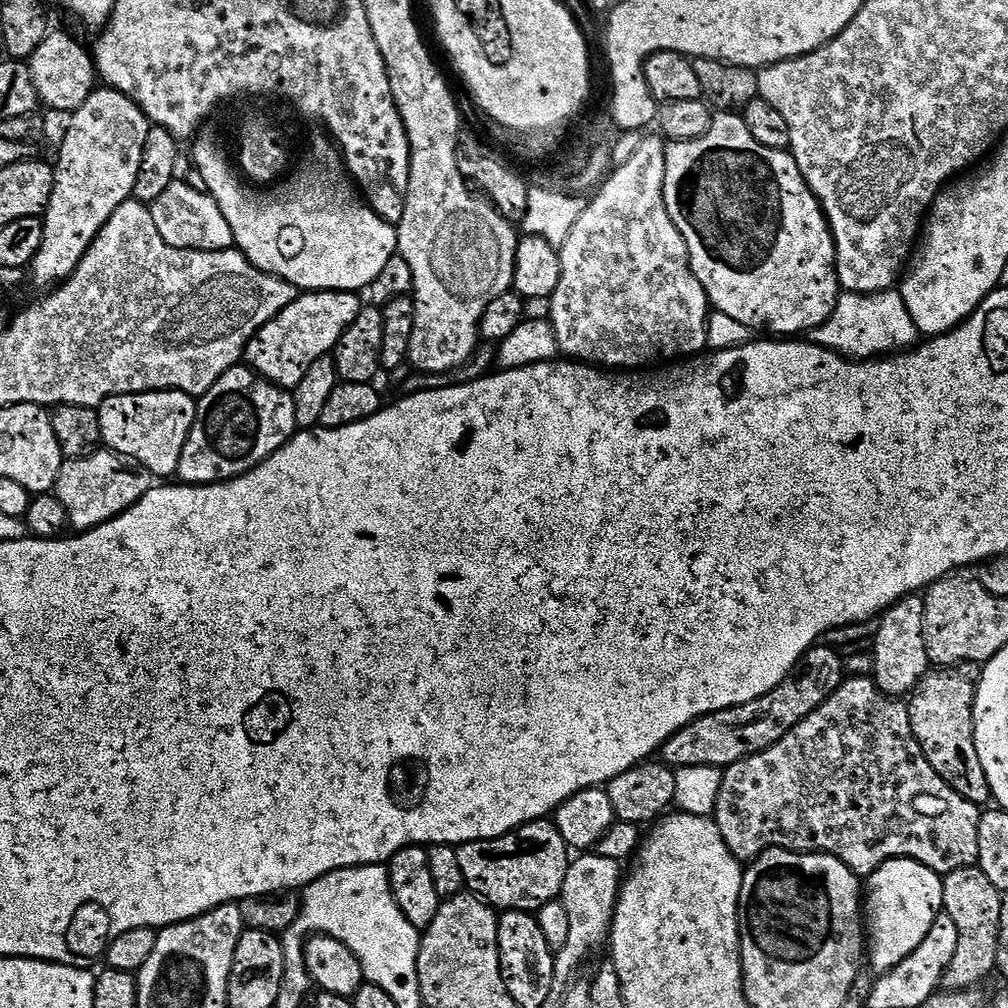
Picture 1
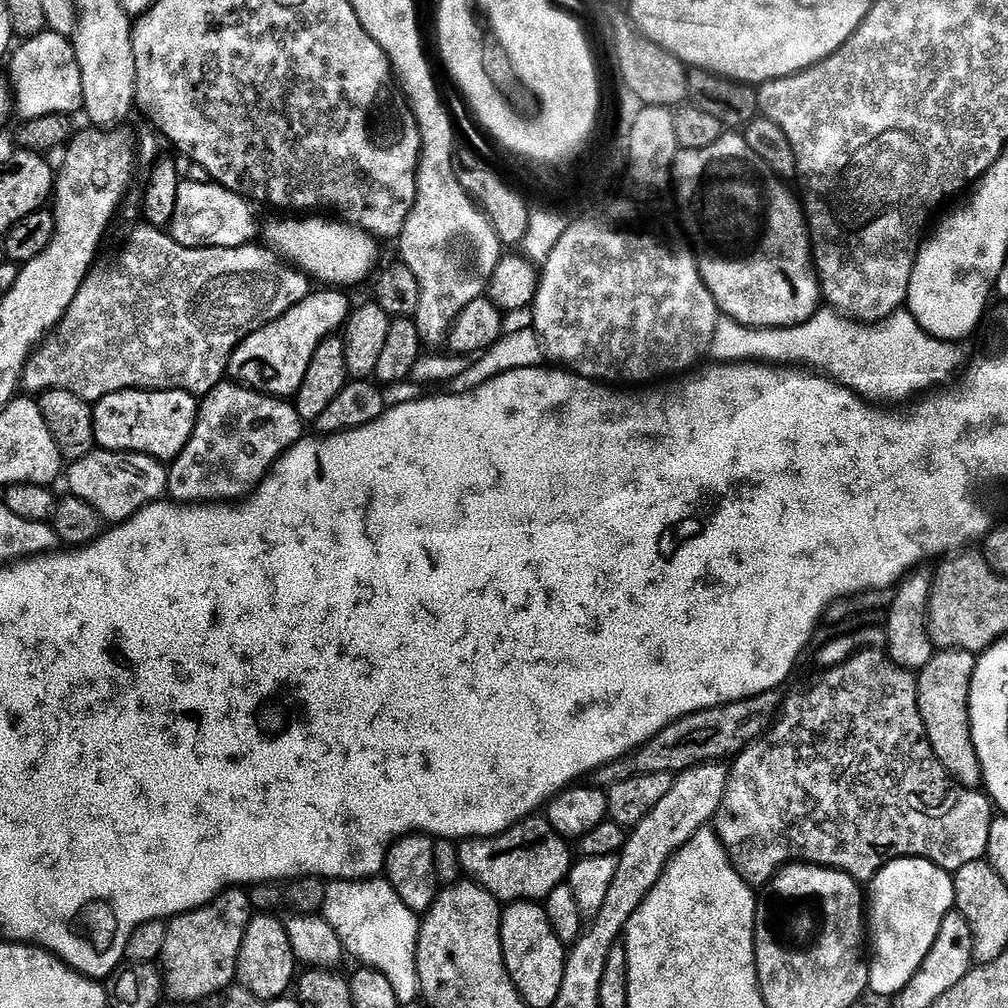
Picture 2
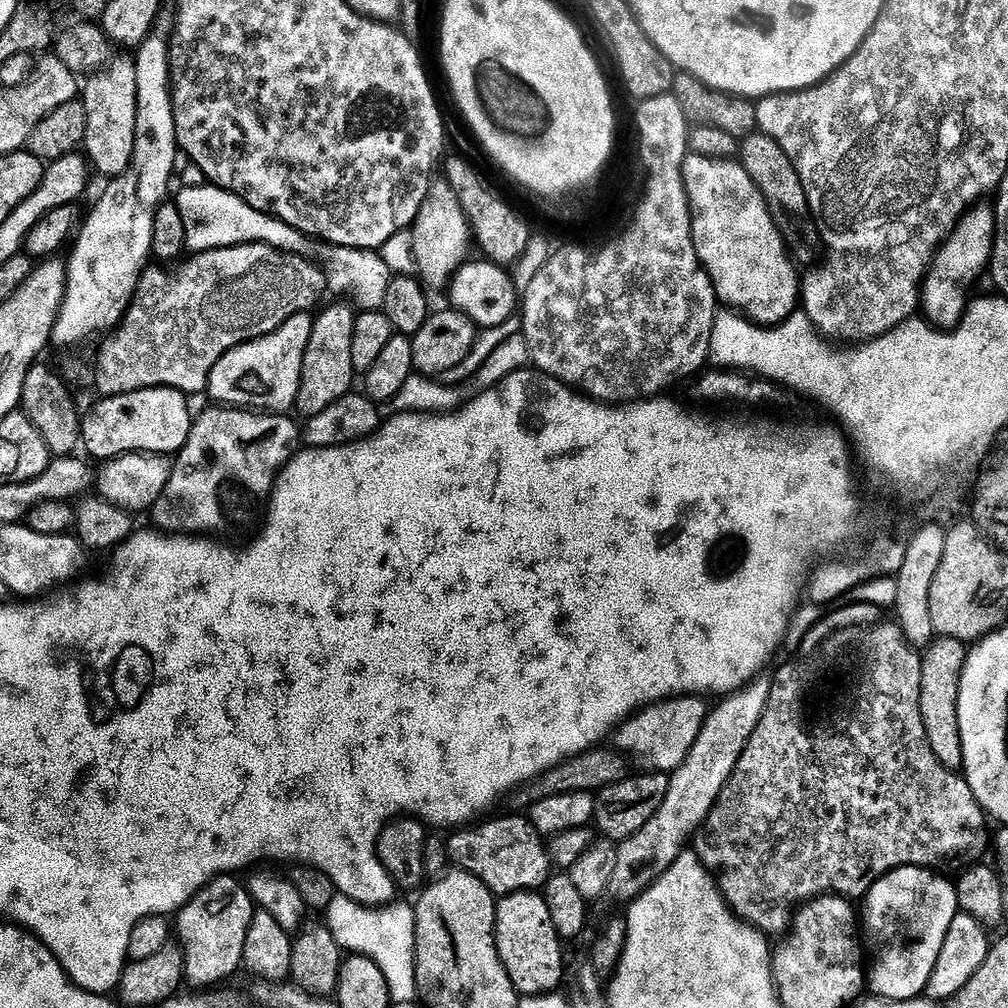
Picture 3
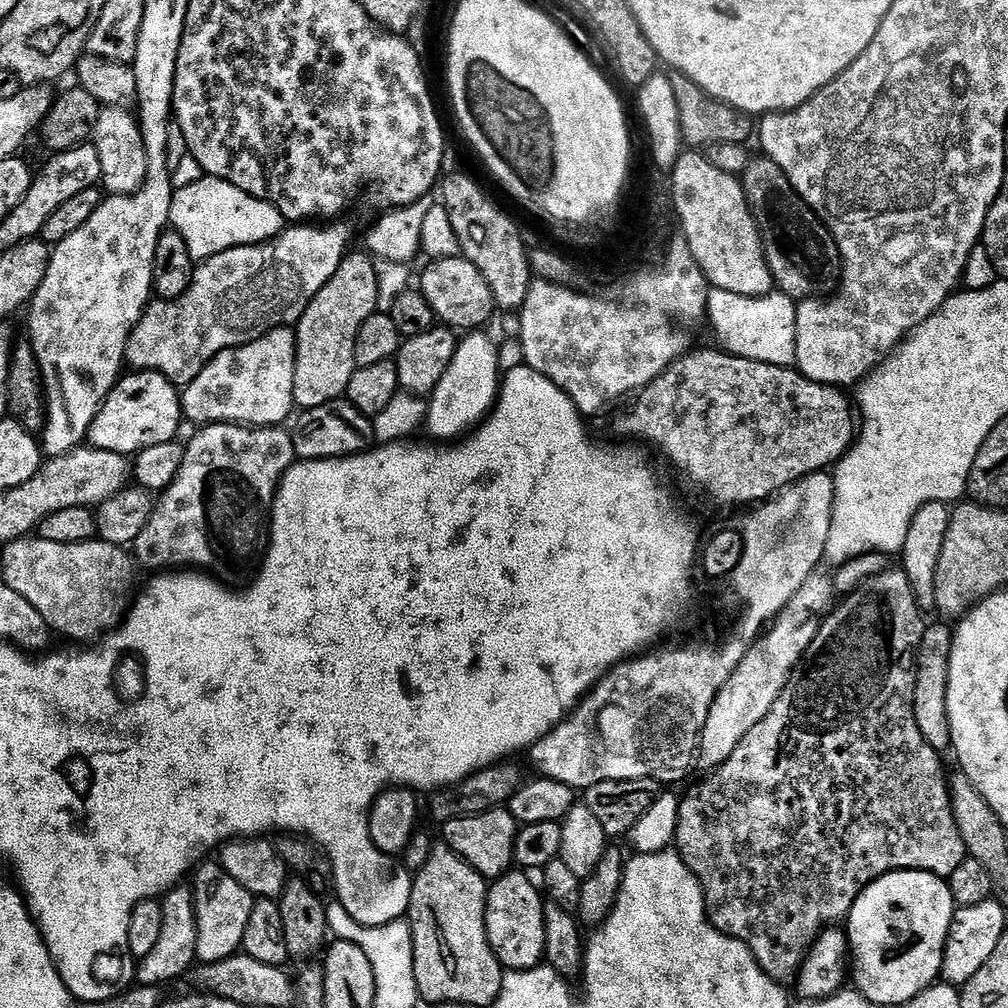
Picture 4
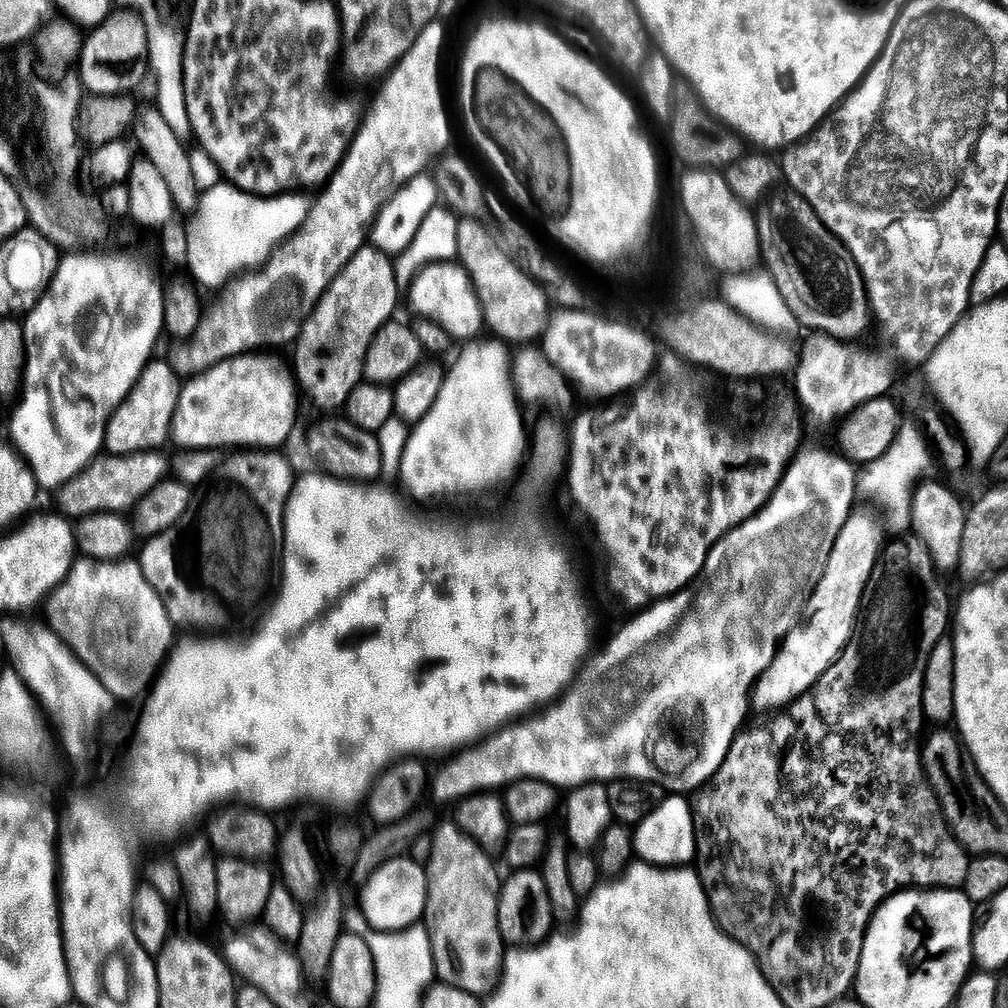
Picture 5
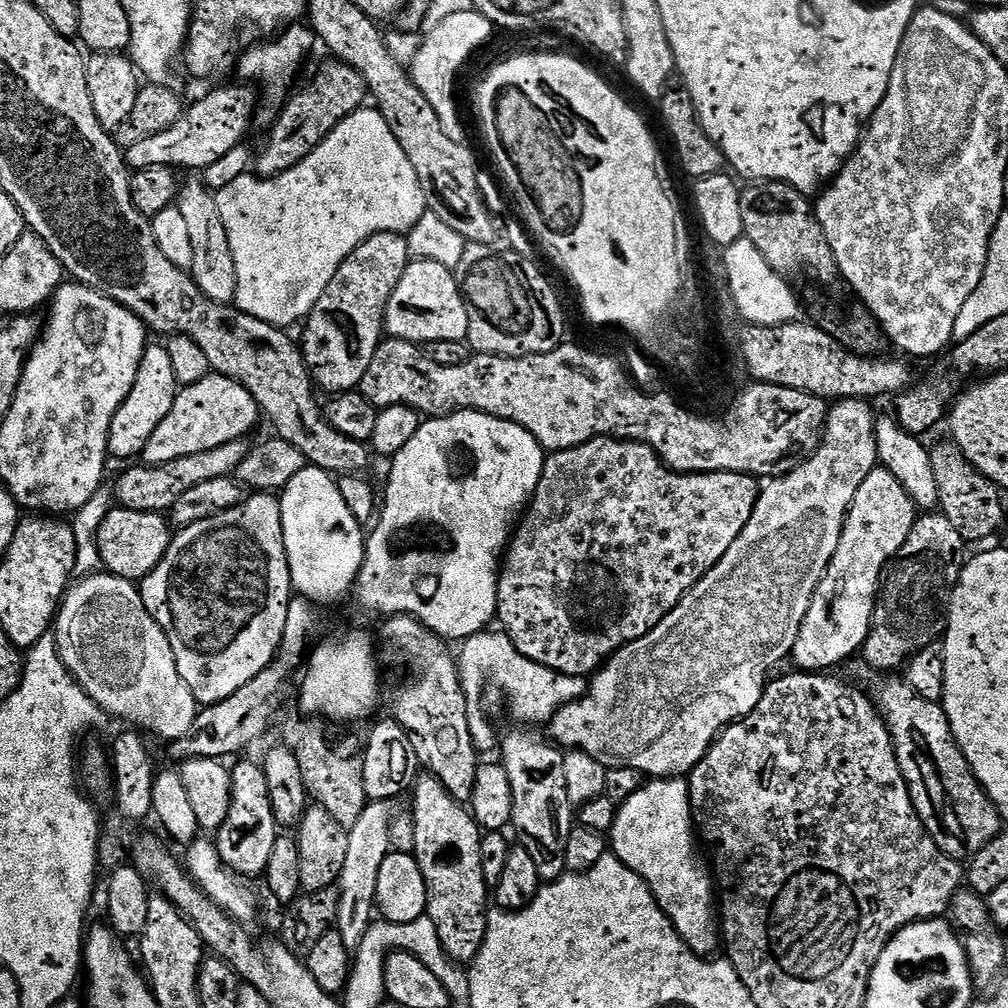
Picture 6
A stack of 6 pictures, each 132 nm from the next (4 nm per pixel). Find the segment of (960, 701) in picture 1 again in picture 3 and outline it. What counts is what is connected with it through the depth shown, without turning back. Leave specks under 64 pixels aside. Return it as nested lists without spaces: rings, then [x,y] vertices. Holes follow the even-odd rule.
[[[936,636],[932,643],[923,649],[920,657],[922,726],[926,726],[926,738],[930,742],[930,750],[934,750],[934,758],[938,758],[938,762],[943,768],[953,770],[960,770],[964,767],[962,730],[958,726],[958,694],[960,693],[960,679],[964,673],[969,651],[969,645],[965,641]]]

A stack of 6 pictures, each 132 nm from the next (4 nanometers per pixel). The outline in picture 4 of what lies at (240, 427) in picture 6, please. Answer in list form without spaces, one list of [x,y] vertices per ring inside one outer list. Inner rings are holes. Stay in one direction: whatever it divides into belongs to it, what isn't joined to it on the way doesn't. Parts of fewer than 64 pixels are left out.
[[[281,326],[268,335],[244,344],[240,348],[227,348],[218,354],[190,382],[182,392],[182,416],[193,420],[196,426],[210,424],[243,424],[254,428],[275,428],[283,425],[284,419],[294,412],[294,380],[296,378],[296,334],[291,327]]]

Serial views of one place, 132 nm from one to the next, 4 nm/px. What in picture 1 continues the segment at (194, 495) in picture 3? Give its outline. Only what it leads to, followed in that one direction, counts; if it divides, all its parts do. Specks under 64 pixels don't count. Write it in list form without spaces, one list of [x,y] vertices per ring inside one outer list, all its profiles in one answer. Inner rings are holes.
[[[247,366],[226,370],[226,374],[222,374],[222,378],[218,378],[218,382],[214,382],[214,386],[210,386],[210,390],[196,400],[196,420],[182,450],[179,479],[185,484],[216,484],[235,480],[256,468],[266,457],[274,455],[297,431],[291,391],[272,384]]]

